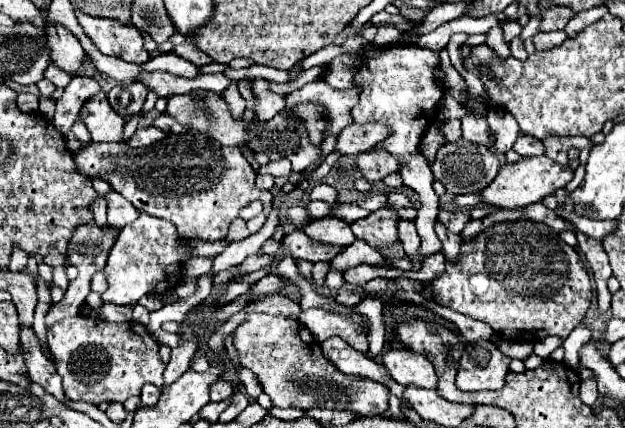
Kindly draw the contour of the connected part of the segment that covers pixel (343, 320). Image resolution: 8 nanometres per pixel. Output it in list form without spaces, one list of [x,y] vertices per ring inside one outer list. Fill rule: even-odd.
[[[311,308],[307,312],[301,312],[299,322],[315,336],[317,342],[339,336],[351,348],[367,354],[369,320],[367,320],[367,316],[359,314],[357,308],[351,308],[351,314],[339,314],[339,312],[331,312],[331,310],[323,310],[323,308]],[[361,322],[365,322],[365,330],[363,330]]]

